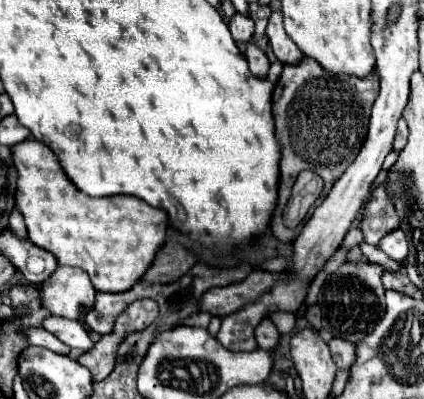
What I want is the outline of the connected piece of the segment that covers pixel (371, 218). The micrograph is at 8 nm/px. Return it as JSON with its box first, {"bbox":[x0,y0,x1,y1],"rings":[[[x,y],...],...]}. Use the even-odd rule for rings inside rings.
{"bbox":[363,187,397,245],"rings":[[[377,187],[363,211],[363,237],[367,243],[377,245],[379,239],[397,227],[397,215],[387,199],[385,187]]]}

